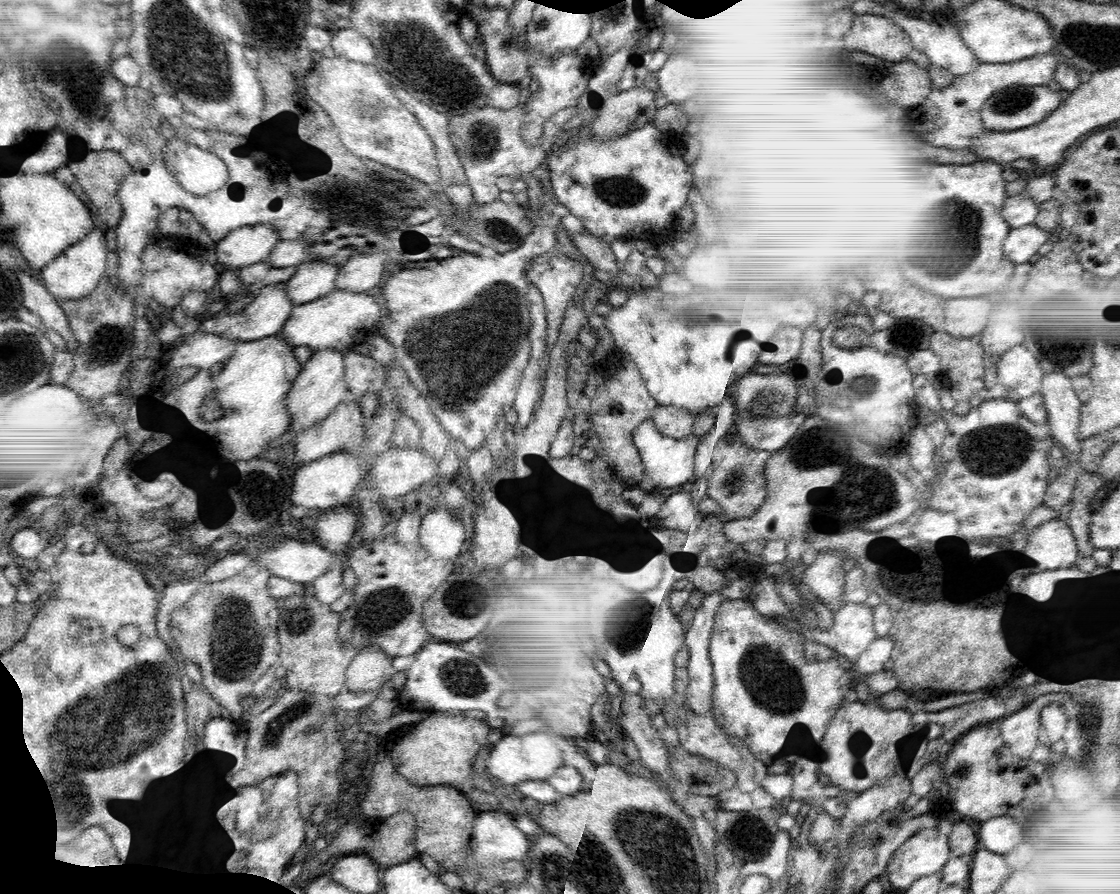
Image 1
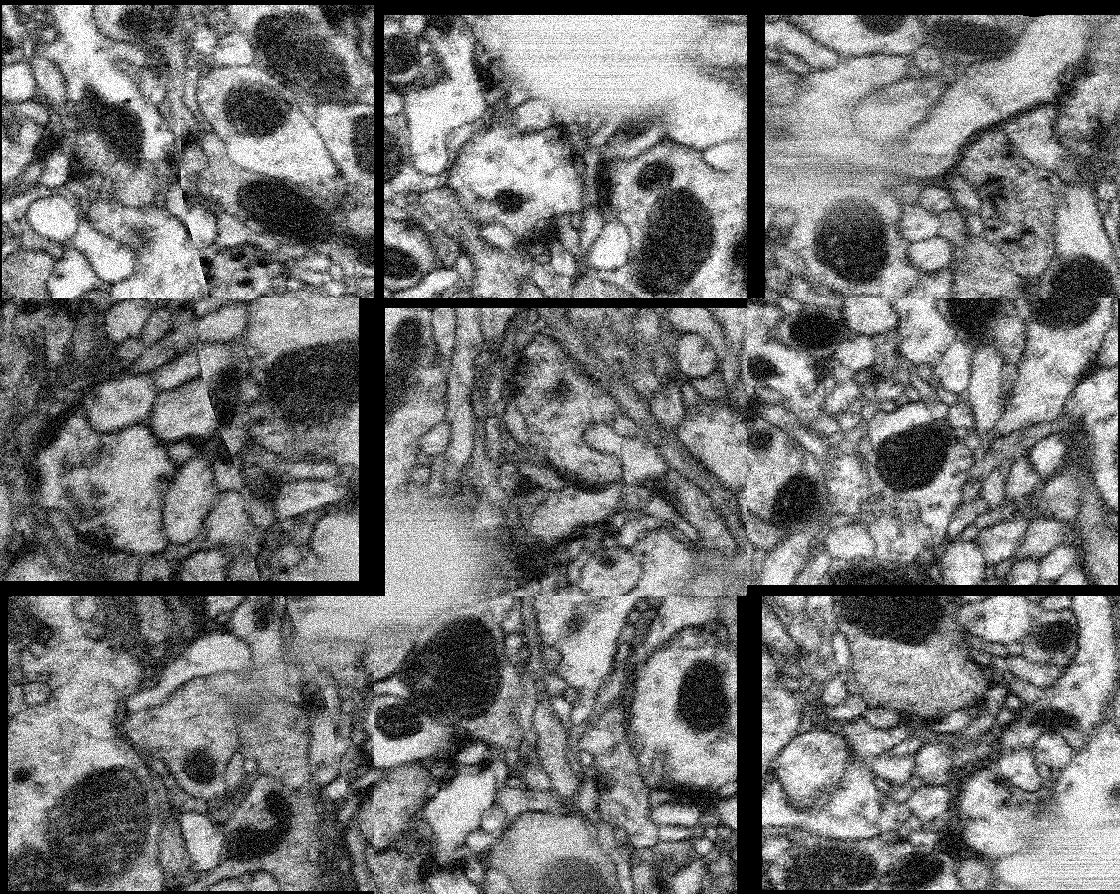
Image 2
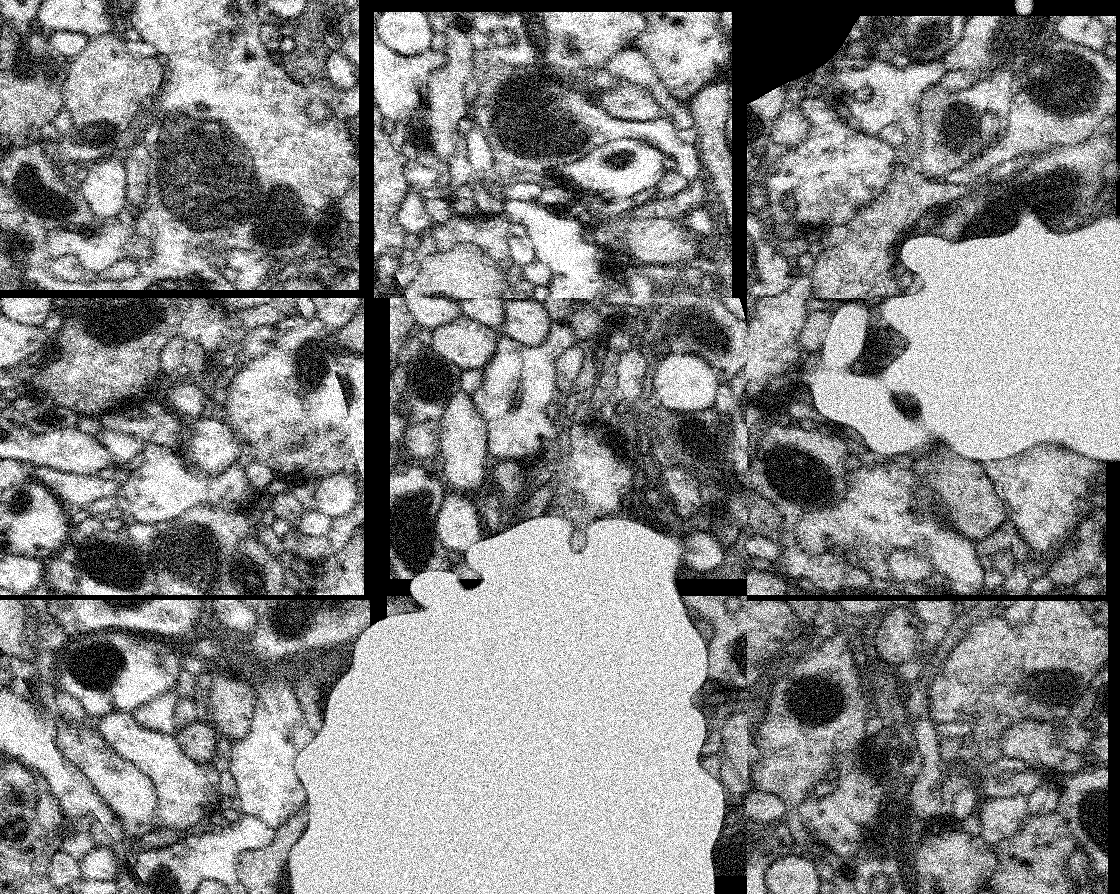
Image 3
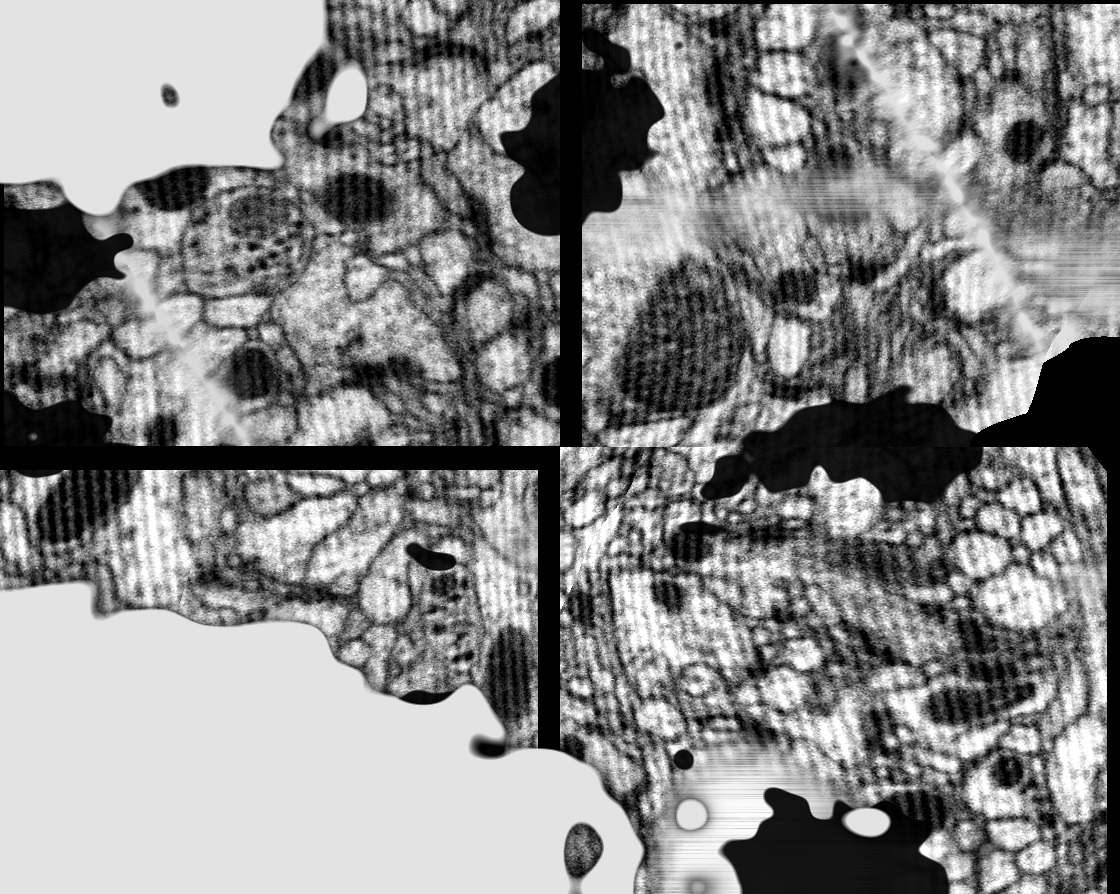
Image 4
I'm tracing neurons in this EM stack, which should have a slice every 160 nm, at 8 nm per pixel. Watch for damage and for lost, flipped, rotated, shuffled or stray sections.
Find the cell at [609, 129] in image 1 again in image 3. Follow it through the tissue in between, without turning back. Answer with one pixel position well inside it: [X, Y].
[789, 127]

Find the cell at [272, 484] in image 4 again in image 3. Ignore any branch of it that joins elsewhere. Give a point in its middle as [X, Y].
[198, 742]

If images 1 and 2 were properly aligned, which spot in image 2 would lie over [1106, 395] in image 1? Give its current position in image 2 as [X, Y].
[1029, 389]

